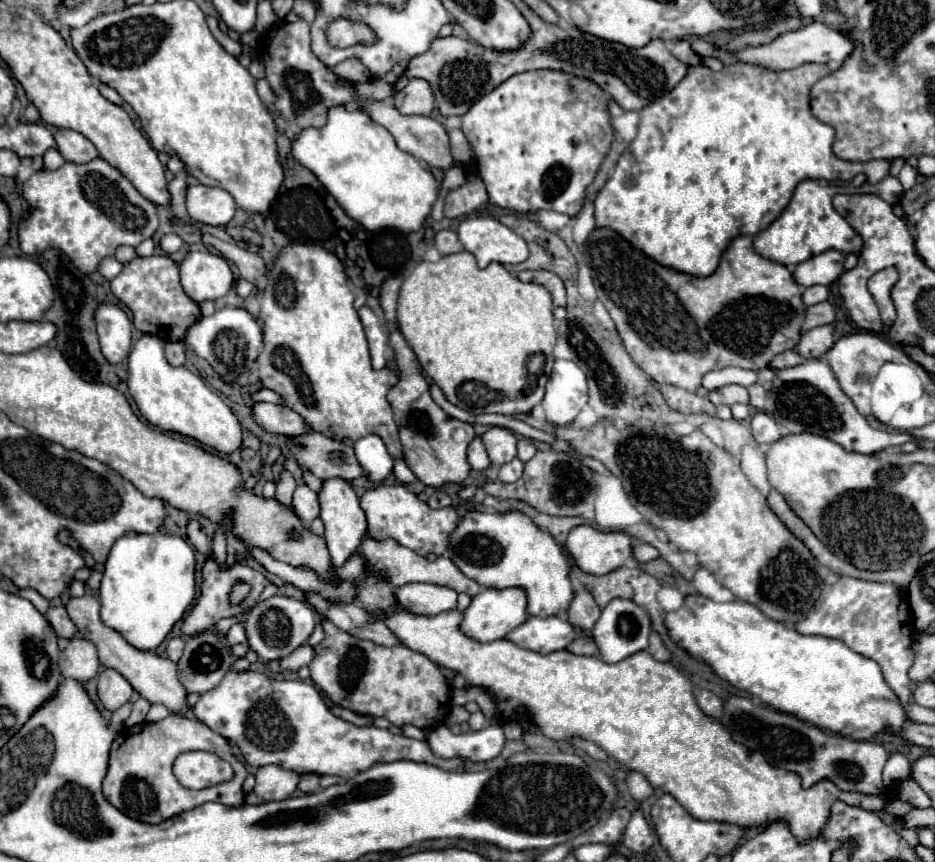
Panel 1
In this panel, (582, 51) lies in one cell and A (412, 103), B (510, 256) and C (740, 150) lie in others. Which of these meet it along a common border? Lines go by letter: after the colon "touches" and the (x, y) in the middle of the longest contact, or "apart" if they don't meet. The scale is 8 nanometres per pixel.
A: touches (430, 88)
B: apart
C: touches (666, 91)

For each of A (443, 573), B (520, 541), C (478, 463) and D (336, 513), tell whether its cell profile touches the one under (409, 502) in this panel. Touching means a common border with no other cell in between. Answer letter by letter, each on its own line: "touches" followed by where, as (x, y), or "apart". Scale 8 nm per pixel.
A: touches (398, 542)
B: touches (448, 537)
C: apart
D: touches (364, 514)

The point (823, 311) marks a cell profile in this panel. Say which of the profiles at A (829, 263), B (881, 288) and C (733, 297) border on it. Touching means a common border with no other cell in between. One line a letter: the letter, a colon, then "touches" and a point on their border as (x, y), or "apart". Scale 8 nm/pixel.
A: apart
B: apart
C: touches (803, 322)

